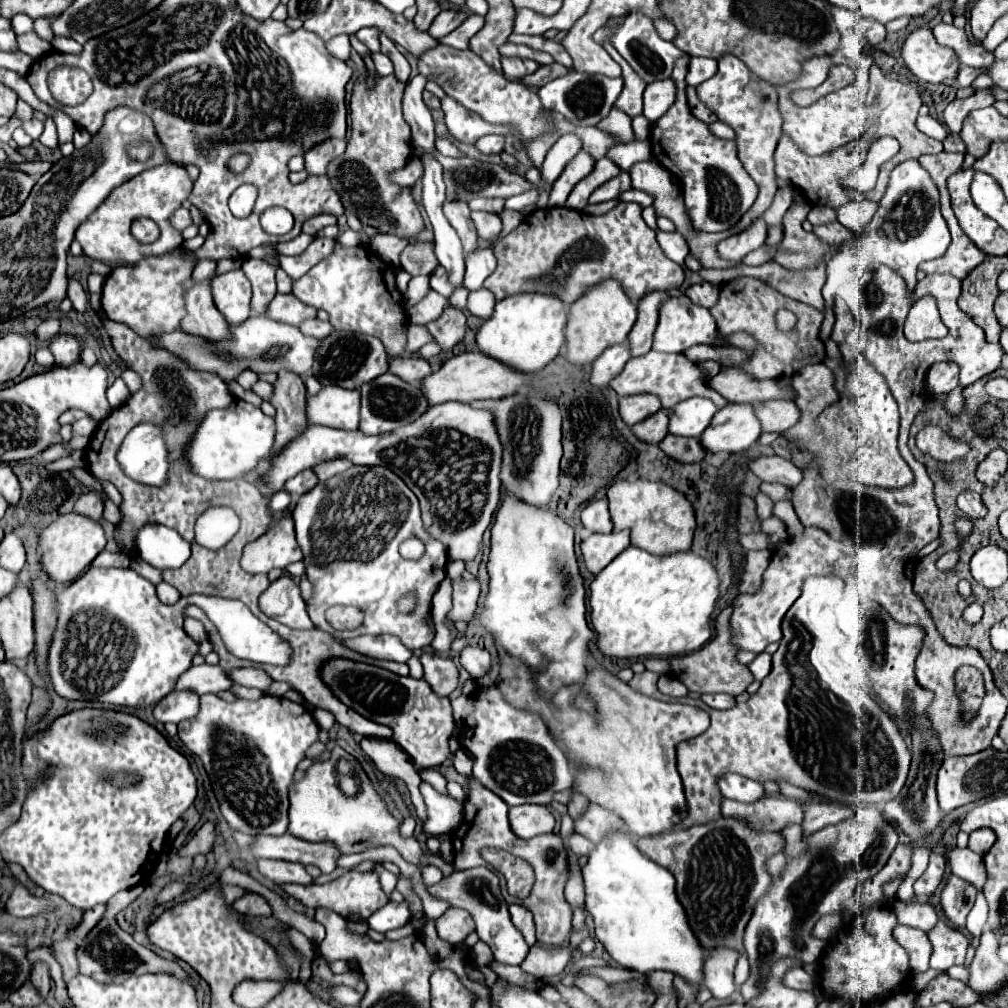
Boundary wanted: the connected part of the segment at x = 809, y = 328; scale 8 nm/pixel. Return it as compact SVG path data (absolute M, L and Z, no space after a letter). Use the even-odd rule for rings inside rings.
M738 277L720 287L720 299L710 309L718 323L718 331L726 337L736 331L748 331L756 337L758 347L752 351L752 359L742 365L742 369L750 371L756 379L780 379L780 377L792 377L806 365L824 363L828 359L824 343L820 339L820 325L824 319L824 313L818 309L812 309L806 303L794 301L790 297L784 297L770 285L762 283L754 277ZM780 307L790 309L798 317L798 325L792 331L780 331L776 327L776 311Z

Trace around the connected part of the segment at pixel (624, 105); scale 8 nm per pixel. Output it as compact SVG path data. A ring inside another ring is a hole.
M608 45L606 51L620 65L622 69L621 77L624 79L624 87L622 87L622 92L616 100L615 106L631 118L636 117L636 115L642 115L642 95L644 95L646 83L634 73L634 69L624 61L624 57L620 57L616 53L616 49L612 49L612 45Z

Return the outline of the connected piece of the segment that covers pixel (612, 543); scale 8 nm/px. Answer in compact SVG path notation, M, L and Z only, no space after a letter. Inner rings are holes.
M618 531L618 533L594 533L586 541L580 543L580 551L586 563L586 569L594 575L598 575L616 555L620 555L626 547L630 547L630 531Z

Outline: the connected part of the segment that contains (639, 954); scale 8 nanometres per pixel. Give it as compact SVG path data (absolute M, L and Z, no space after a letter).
M614 833L596 845L582 873L586 885L586 909L594 917L596 937L618 965L640 973L662 969L680 975L688 985L702 985L704 949L696 945L696 937L692 937L692 929L688 929L688 919L676 897L674 877L668 873L668 869L644 857L626 833Z

